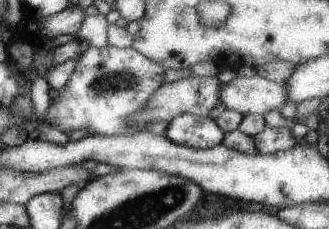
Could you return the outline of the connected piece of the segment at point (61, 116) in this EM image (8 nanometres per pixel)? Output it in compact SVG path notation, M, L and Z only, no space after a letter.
M90 46L76 61L76 69L70 75L68 83L60 89L60 93L56 97L51 98L50 105L41 119L50 127L58 129L66 135L86 128L90 129L90 131L86 131L87 136L114 137L114 135L134 135L138 131L150 131L154 135L164 136L168 129L168 121L138 119L138 113L142 111L142 105L146 105L146 101L150 101L152 93L156 93L162 87L165 72L166 69L160 63L152 61L150 57L142 55L140 51L136 51L132 47Z

